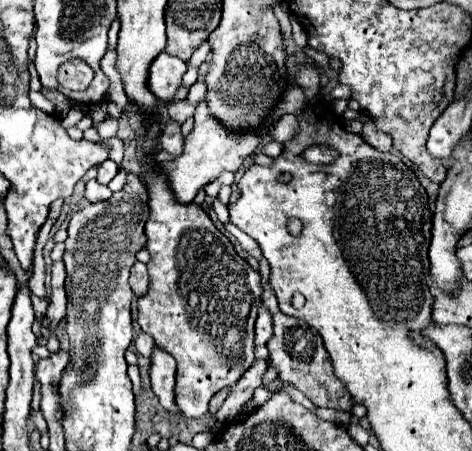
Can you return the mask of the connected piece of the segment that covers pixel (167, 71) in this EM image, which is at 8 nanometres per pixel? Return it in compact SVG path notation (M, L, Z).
M166 52L158 54L148 70L148 88L152 90L154 96L168 102L176 94L186 68L188 66L184 60L168 56Z

